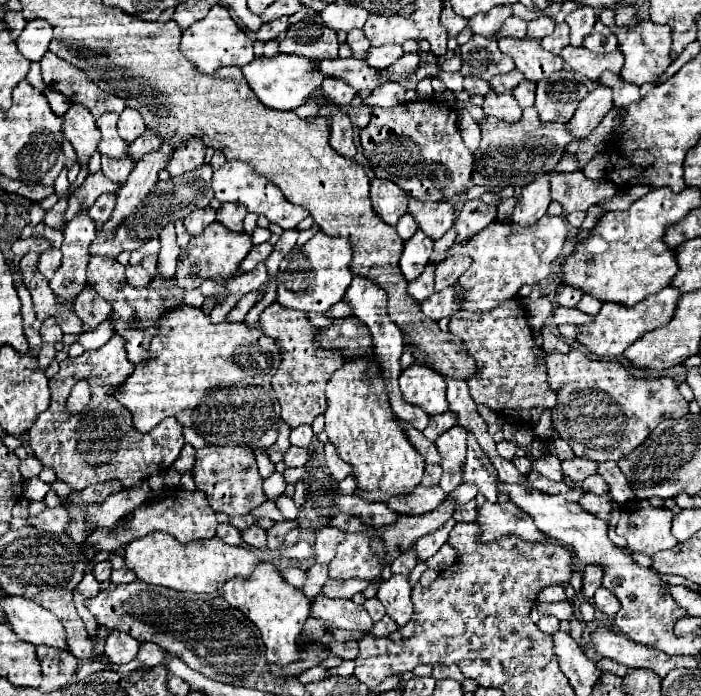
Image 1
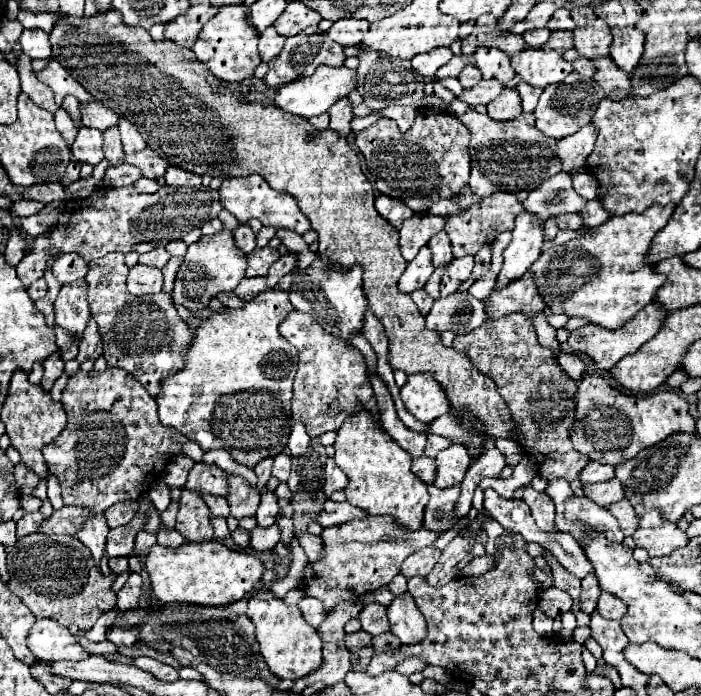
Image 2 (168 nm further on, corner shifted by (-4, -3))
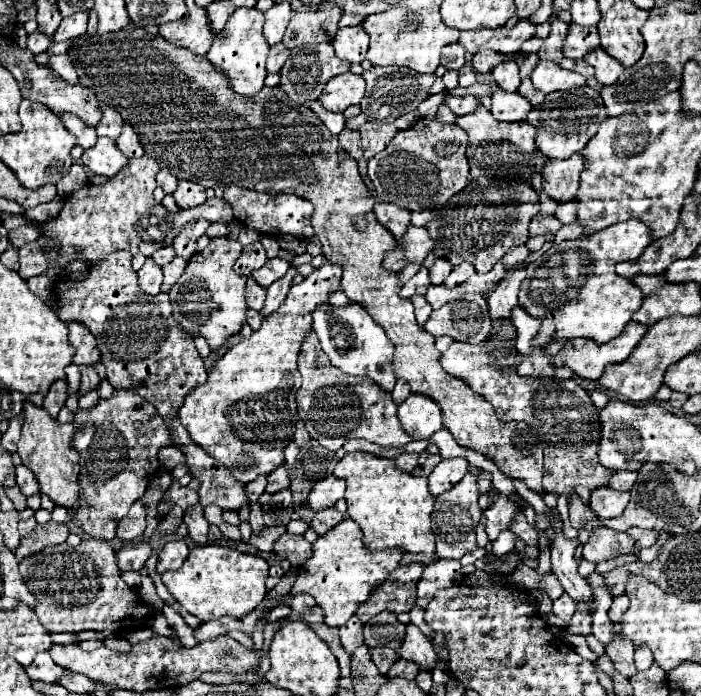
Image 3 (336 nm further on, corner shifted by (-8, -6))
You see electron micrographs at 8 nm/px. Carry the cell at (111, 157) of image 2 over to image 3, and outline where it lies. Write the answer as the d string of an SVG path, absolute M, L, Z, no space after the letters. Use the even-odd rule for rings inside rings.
M100 104L100 108L102 108L102 118L100 118L100 124L96 126L97 135L116 140L116 136L120 136L124 120L112 106Z

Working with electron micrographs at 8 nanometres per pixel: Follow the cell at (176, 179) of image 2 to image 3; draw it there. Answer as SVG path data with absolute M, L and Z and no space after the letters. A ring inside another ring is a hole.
M180 180L178 188L174 192L174 200L178 204L178 208L186 210L186 208L194 208L206 202L206 192L202 186L188 182L188 180Z

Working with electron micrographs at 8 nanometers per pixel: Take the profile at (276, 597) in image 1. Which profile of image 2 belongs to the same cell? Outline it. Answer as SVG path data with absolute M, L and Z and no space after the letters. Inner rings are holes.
M264 587L248 599L246 615L256 627L260 653L274 675L278 675L280 679L300 679L320 667L322 663L320 635L312 625L304 621L298 605L286 605L284 599L276 597L270 589Z

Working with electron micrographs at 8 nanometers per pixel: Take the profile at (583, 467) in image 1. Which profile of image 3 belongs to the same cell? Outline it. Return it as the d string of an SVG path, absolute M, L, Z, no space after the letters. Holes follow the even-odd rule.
M620 470L620 472L616 472L616 474L612 476L610 488L614 488L614 490L630 490L636 480L638 480L638 472Z

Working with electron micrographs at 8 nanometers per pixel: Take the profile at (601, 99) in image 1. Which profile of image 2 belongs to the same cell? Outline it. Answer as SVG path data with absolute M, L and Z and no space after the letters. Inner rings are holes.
M588 123L584 129L578 129L574 135L568 135L558 141L558 157L562 159L562 171L572 173L572 169L586 163L586 157L592 153L596 141L596 127Z

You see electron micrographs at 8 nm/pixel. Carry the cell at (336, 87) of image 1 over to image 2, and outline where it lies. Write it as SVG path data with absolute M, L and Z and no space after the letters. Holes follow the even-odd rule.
M348 97L336 101L336 105L332 105L332 109L328 109L330 115L330 127L334 131L338 131L342 137L350 135L350 119L352 119L352 103Z

